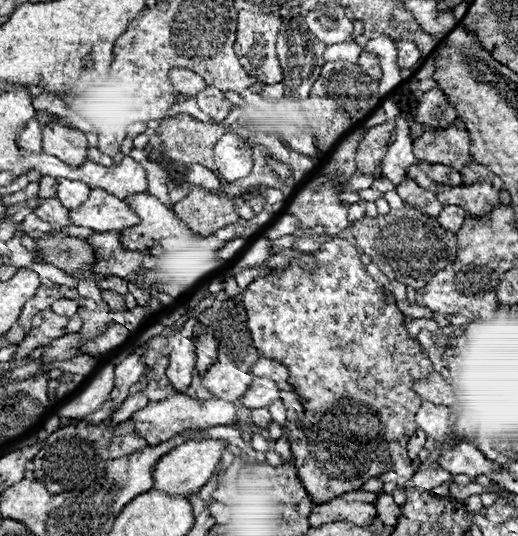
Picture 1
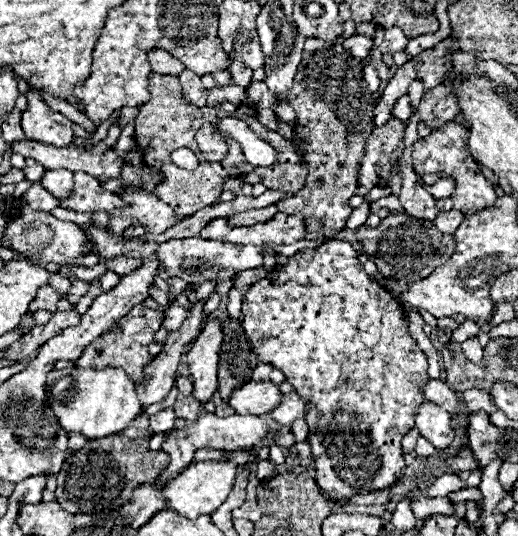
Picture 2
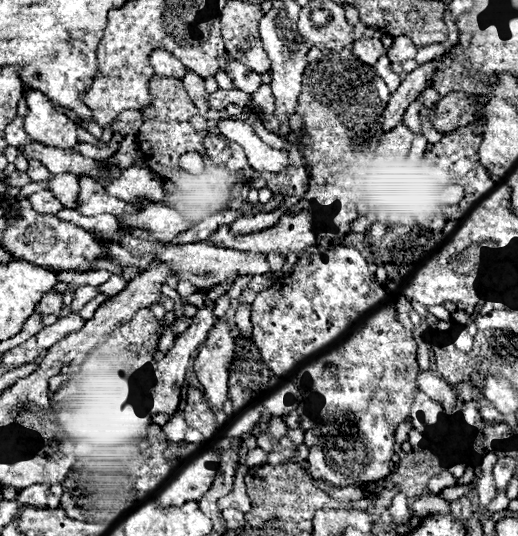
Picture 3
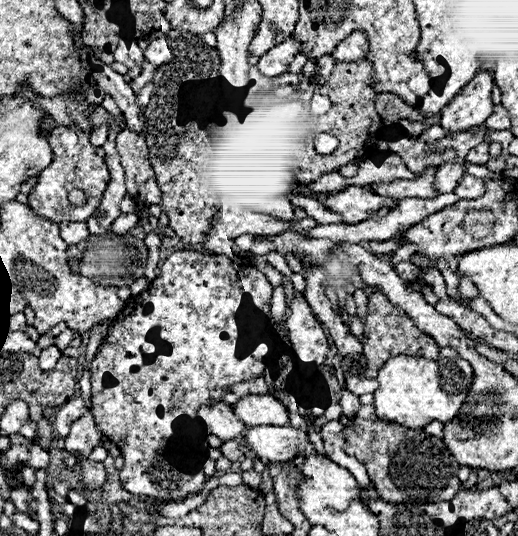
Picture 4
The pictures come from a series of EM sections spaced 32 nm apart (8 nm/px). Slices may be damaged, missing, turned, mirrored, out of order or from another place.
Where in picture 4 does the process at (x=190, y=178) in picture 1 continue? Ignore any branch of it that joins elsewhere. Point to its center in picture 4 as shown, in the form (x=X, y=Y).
(x=324, y=143)

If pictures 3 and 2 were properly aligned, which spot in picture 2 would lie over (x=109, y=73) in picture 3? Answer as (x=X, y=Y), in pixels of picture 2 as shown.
(x=105, y=69)

